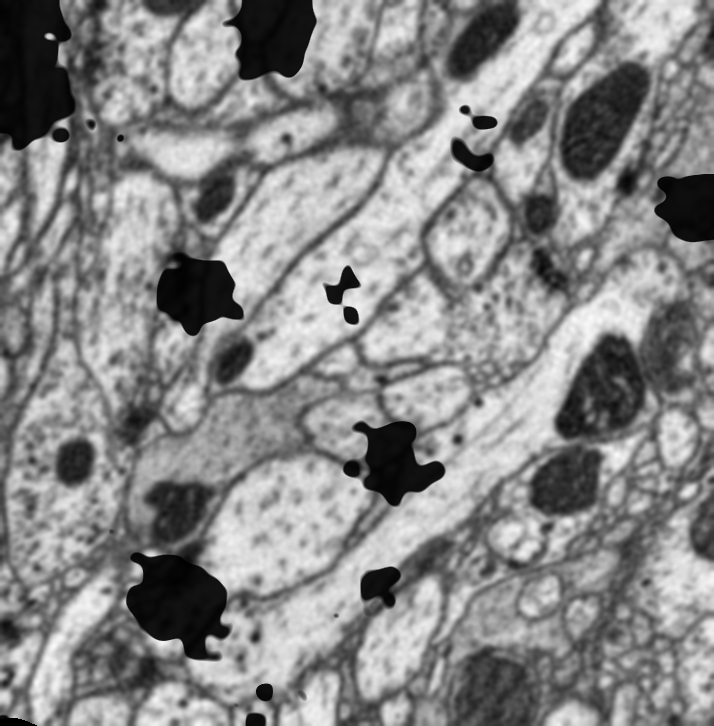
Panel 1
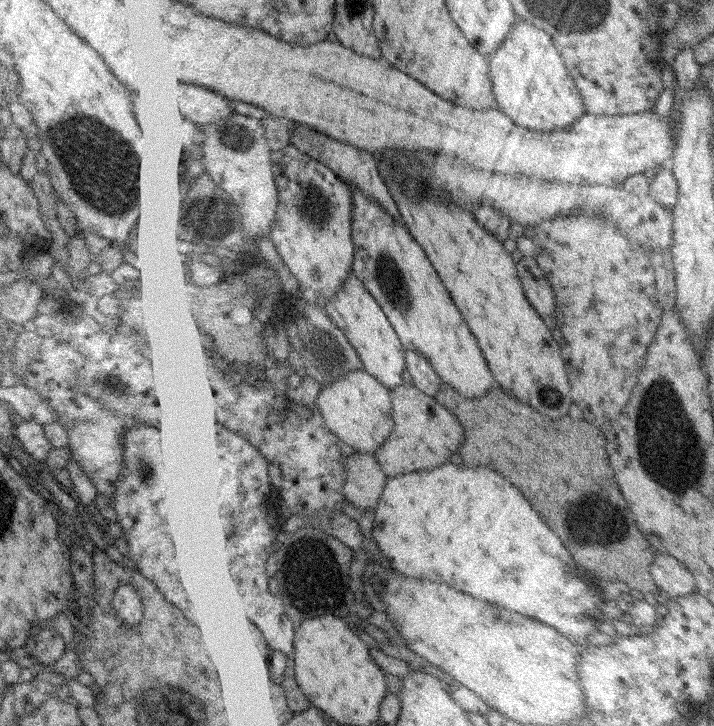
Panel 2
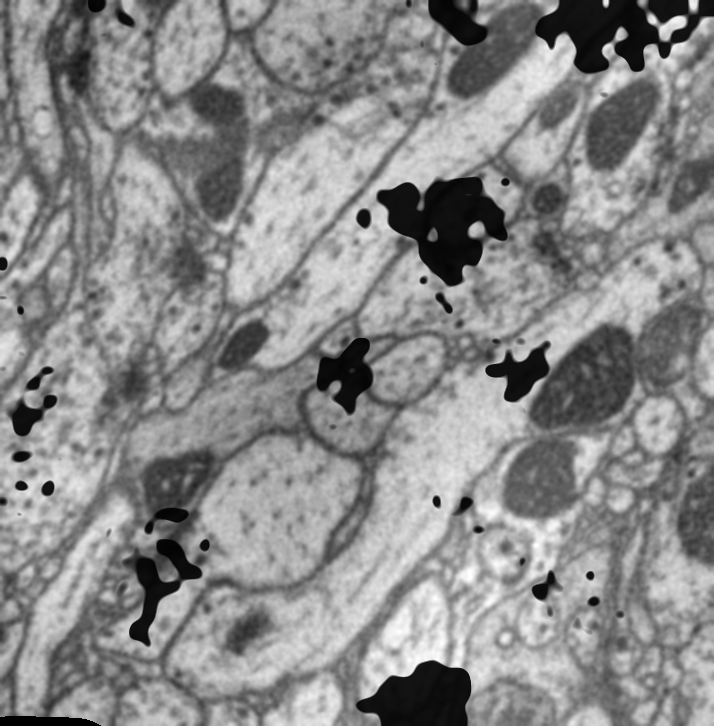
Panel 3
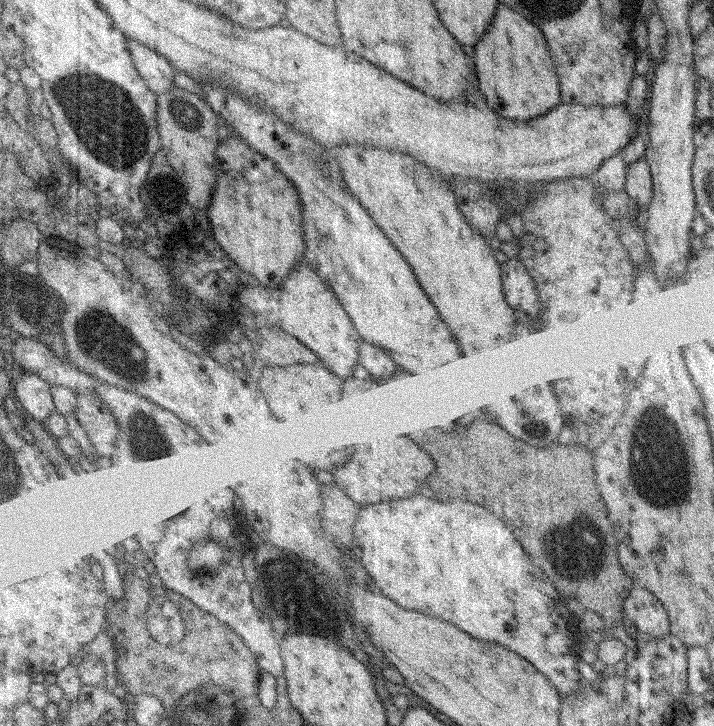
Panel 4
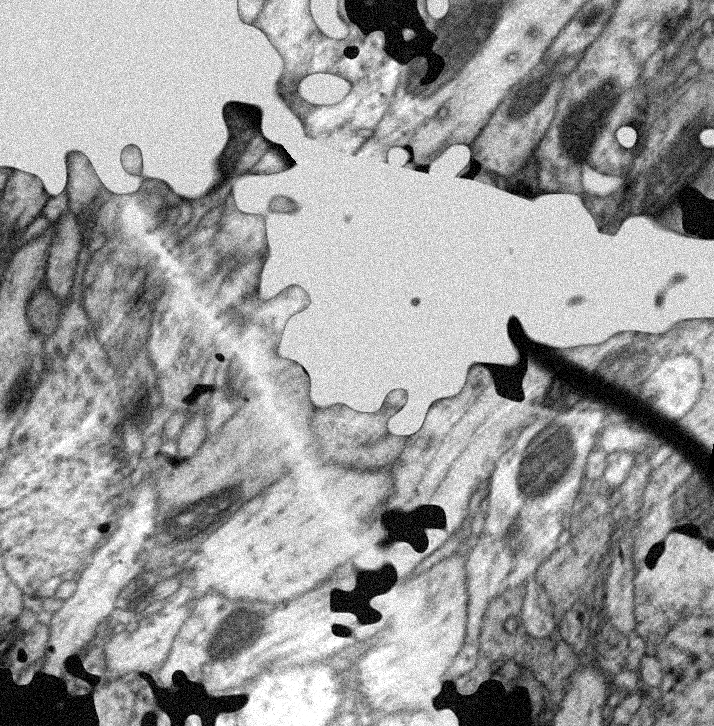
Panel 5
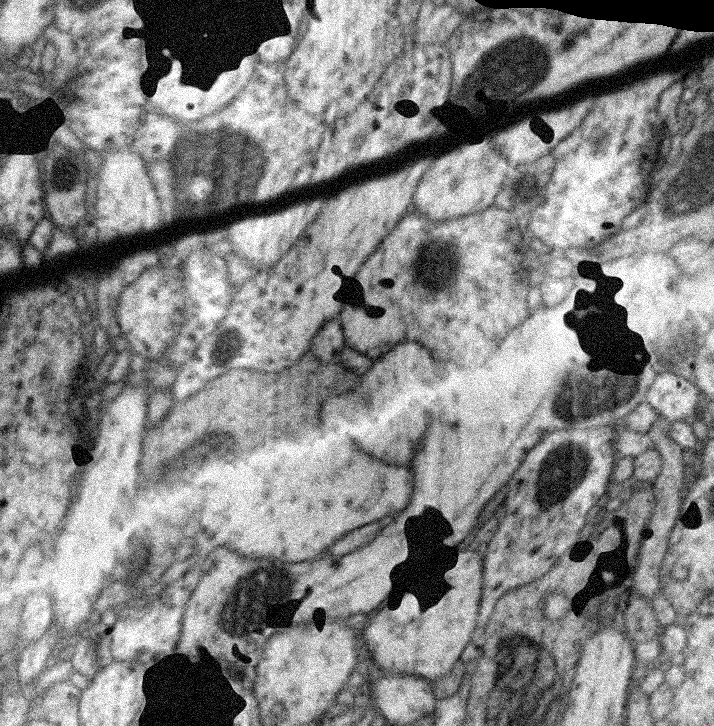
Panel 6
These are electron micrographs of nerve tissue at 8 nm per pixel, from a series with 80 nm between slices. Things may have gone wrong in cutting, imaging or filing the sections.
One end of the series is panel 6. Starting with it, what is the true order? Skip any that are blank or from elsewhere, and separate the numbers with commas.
6, 5, 3, 1, 4, 2

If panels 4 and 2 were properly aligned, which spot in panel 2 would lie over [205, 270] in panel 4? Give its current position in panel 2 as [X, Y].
[264, 280]

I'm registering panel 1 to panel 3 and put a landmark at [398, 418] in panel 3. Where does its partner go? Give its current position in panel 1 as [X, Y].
[427, 432]

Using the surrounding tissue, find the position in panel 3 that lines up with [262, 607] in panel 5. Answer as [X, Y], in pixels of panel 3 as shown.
[276, 590]

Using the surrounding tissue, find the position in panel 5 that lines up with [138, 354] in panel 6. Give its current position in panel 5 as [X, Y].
[165, 404]

